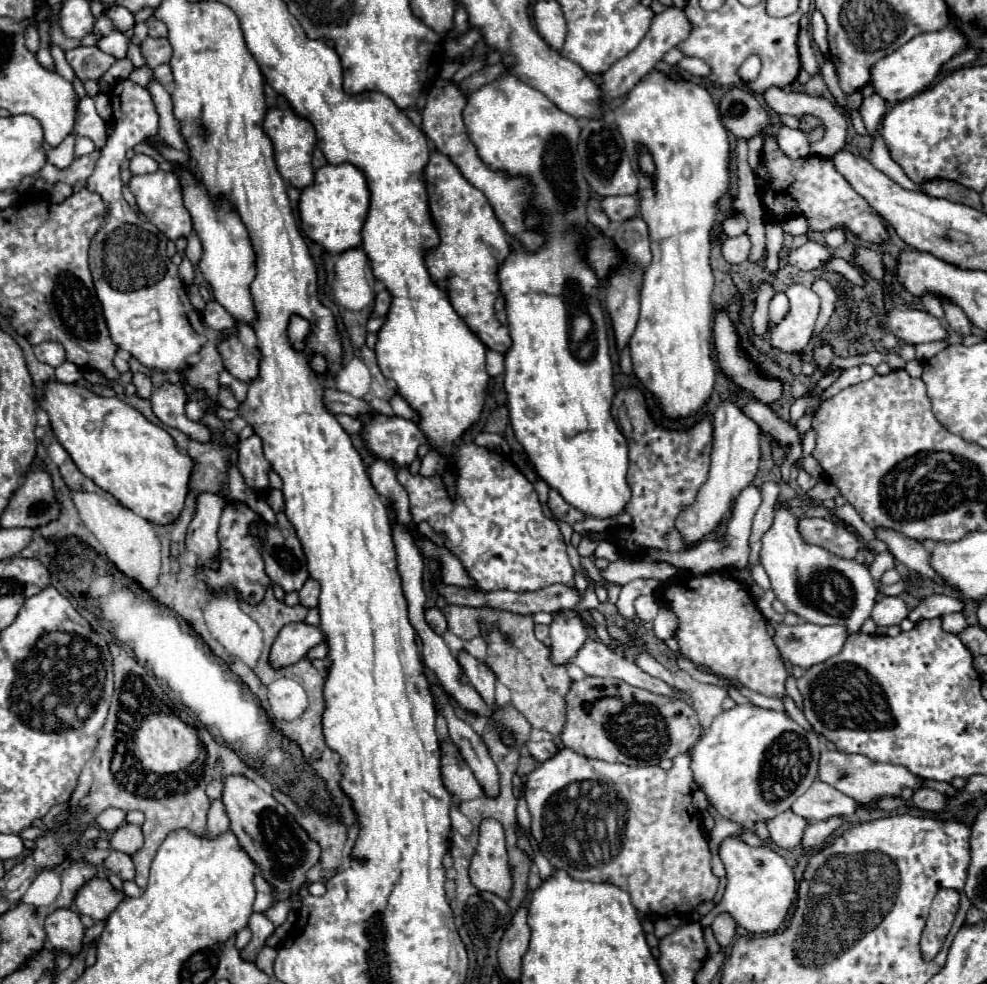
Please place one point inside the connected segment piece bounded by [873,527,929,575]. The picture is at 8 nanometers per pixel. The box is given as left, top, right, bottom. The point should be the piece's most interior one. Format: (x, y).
(913, 555)

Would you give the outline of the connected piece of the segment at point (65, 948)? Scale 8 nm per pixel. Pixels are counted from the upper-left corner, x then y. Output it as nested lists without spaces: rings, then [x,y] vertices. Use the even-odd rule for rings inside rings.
[[[53,911],[45,921],[45,931],[47,941],[53,945],[55,951],[69,953],[71,957],[77,957],[81,953],[85,927],[75,911]]]

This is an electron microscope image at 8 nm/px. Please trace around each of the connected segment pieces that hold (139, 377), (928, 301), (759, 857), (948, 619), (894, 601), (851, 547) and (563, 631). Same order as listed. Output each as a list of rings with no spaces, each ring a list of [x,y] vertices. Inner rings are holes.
[[[135,373],[135,375],[133,375],[133,385],[137,387],[137,395],[139,395],[139,397],[143,397],[143,399],[149,399],[149,397],[151,397],[153,385],[151,385],[151,379],[149,379],[147,375]]]
[[[925,293],[925,295],[921,295],[921,303],[923,303],[923,307],[925,307],[931,315],[943,319],[943,307],[941,307],[939,299],[935,299],[933,293]]]
[[[727,837],[719,845],[719,857],[727,871],[727,887],[721,901],[715,909],[698,920],[703,929],[711,926],[715,915],[729,913],[737,925],[747,929],[749,933],[775,933],[797,895],[797,883],[793,877],[793,869],[787,861],[771,847],[751,847],[737,837]]]
[[[949,613],[949,615],[941,617],[941,627],[947,633],[959,633],[959,631],[963,631],[967,627],[967,621],[965,621],[965,617],[961,613]]]
[[[883,597],[875,603],[871,617],[877,625],[889,627],[889,625],[899,625],[903,619],[907,619],[909,611],[911,609],[901,597]]]
[[[799,519],[799,531],[803,531],[807,543],[819,543],[821,547],[827,547],[827,551],[843,555],[843,559],[853,559],[863,547],[863,541],[857,535],[829,519]]]
[[[565,611],[563,615],[553,615],[551,623],[551,663],[567,665],[573,661],[577,651],[587,641],[587,629],[579,615]]]

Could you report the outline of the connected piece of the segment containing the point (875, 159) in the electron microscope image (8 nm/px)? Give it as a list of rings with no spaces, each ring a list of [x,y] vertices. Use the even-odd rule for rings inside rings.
[[[873,133],[873,145],[871,145],[871,153],[869,153],[869,161],[873,163],[875,169],[879,169],[881,173],[885,173],[889,179],[893,179],[897,185],[901,185],[903,189],[911,189],[911,191],[921,191],[917,183],[913,183],[905,171],[891,159],[887,145],[883,141],[883,137],[879,133]]]

